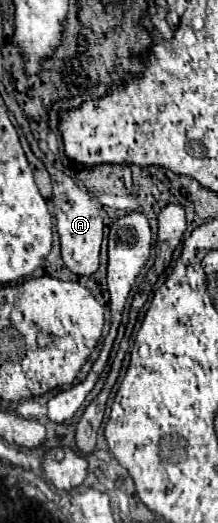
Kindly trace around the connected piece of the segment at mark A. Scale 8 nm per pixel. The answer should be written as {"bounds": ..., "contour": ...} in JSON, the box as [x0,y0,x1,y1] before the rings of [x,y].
{"bounds":[49,168,104,276],"contour":[[[51,168],[49,174],[53,182],[53,204],[61,240],[61,258],[73,274],[91,276],[99,268],[99,248],[103,240],[104,216],[101,204],[87,190],[79,188],[67,174],[55,168]]]}

